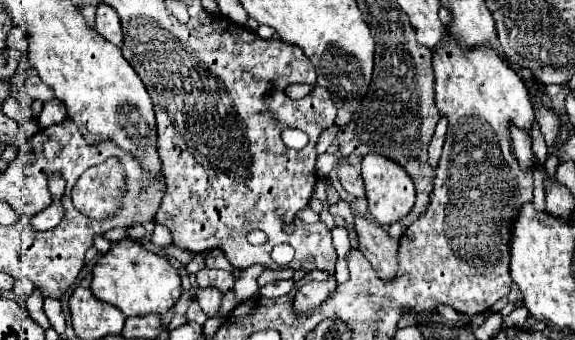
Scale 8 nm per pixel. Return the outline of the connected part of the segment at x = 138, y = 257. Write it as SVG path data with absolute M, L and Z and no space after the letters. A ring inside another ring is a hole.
M125 236L111 242L109 252L95 262L91 292L97 300L117 306L125 316L165 314L181 294L181 278L165 256L149 252L141 242Z

